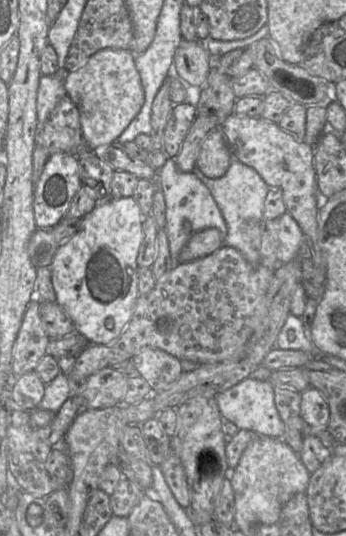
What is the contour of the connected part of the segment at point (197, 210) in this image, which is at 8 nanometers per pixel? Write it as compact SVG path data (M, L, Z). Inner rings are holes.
M168 158L164 166L157 172L156 183L159 189L164 194L165 202L166 202L166 234L168 237L170 253L173 261L173 266L178 265L178 258L180 252L188 243L190 237L199 231L208 228L216 228L218 229L223 237L227 235L228 229L226 225L226 221L222 216L222 213L215 202L213 196L211 195L207 186L193 173L193 172L182 172L173 158ZM185 220L191 222L192 229L191 231L186 231L183 223Z

